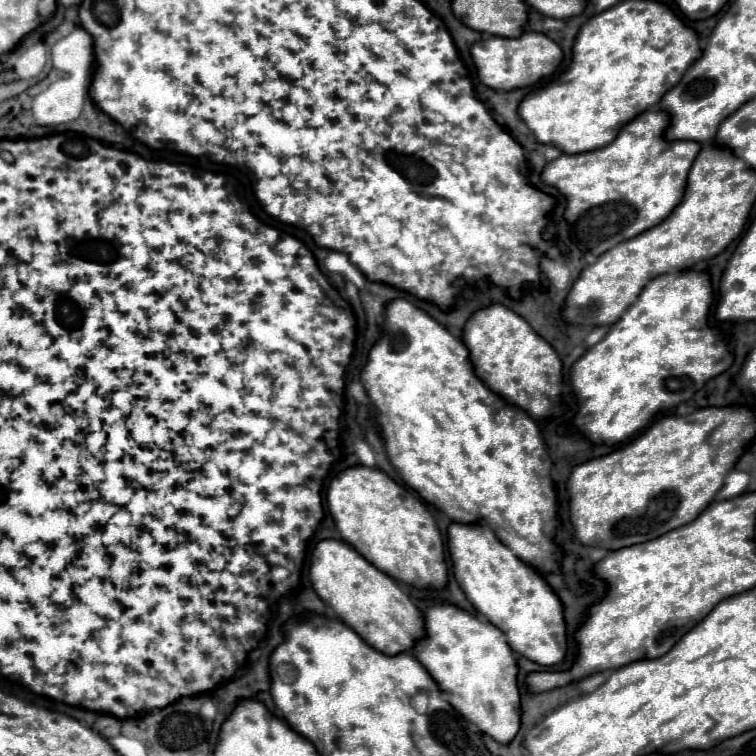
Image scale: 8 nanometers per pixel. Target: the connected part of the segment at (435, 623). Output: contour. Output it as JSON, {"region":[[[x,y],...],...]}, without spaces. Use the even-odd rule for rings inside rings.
{"region":[[[434,603],[428,605],[424,611],[426,623],[426,637],[416,643],[412,649],[416,659],[436,677],[440,689],[444,689],[444,699],[470,723],[474,723],[482,733],[492,737],[494,741],[508,745],[520,731],[522,725],[522,703],[520,703],[520,689],[518,689],[518,661],[514,651],[510,649],[504,633],[496,629],[492,623],[482,621],[480,617],[462,611],[454,605]]]}

